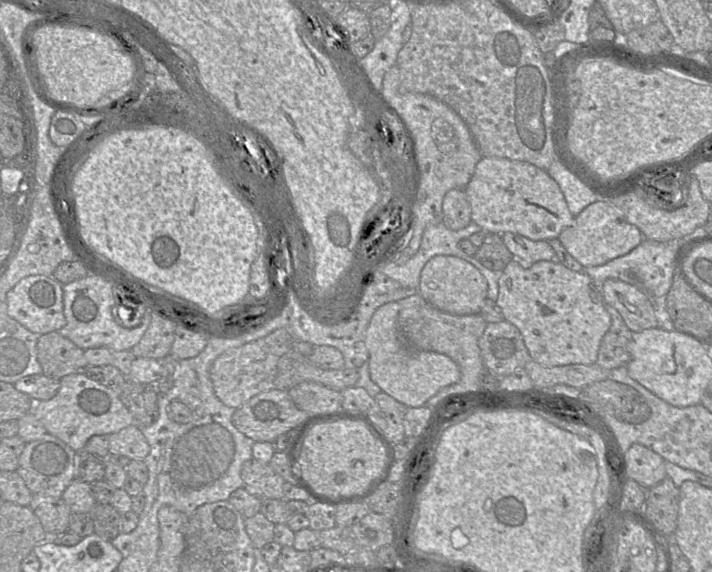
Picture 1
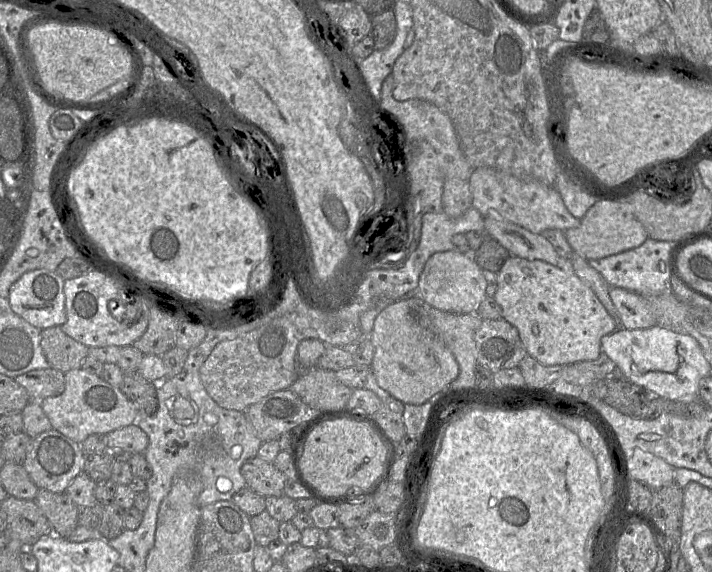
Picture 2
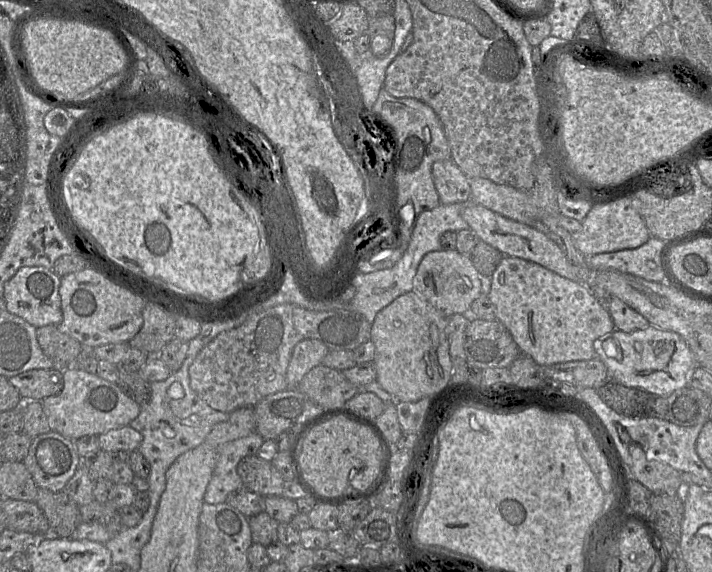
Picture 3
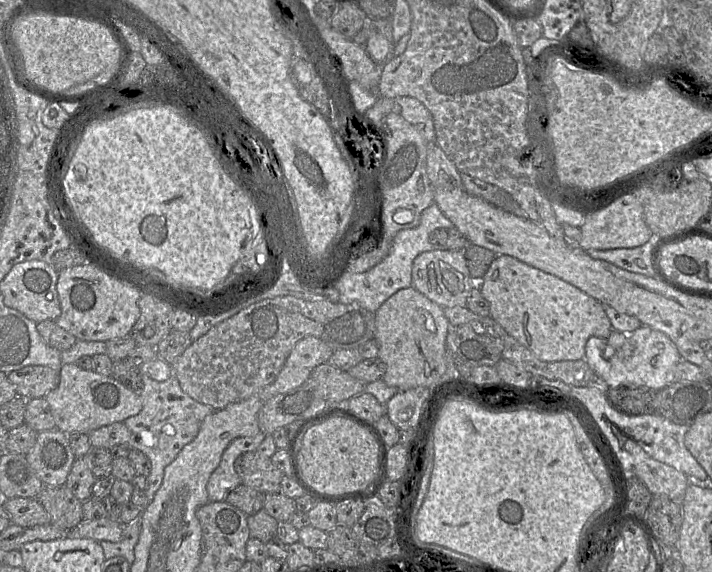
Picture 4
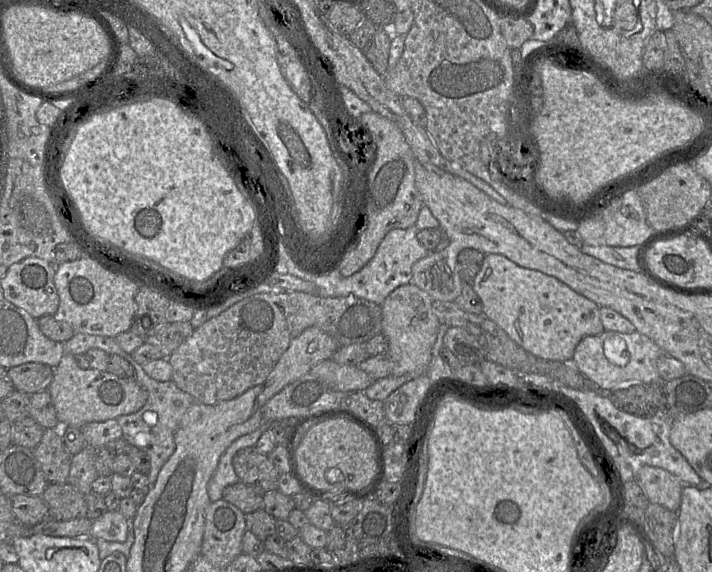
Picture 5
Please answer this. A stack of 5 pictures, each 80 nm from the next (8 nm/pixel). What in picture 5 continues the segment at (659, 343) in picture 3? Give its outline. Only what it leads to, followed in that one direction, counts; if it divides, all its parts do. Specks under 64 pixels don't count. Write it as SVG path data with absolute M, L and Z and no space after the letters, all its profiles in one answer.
M604 331L600 335L584 337L575 348L572 359L592 385L609 392L624 384L659 382L657 360L662 354L666 353L654 341L637 331L630 334Z

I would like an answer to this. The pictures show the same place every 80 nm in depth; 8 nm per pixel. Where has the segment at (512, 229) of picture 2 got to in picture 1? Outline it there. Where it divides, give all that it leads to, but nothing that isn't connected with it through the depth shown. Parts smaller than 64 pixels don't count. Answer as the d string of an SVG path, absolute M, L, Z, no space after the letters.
M511 232L502 234L501 239L513 256L520 257L528 263L538 261L559 262L554 250L547 241L532 241Z

